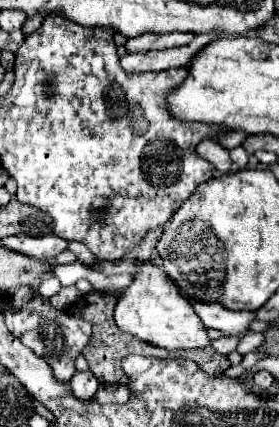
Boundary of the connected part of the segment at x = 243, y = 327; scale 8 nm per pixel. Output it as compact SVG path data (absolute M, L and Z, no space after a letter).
M194 304L194 312L206 328L220 330L224 336L244 336L248 334L250 322L256 320L254 312L230 312L220 304Z

